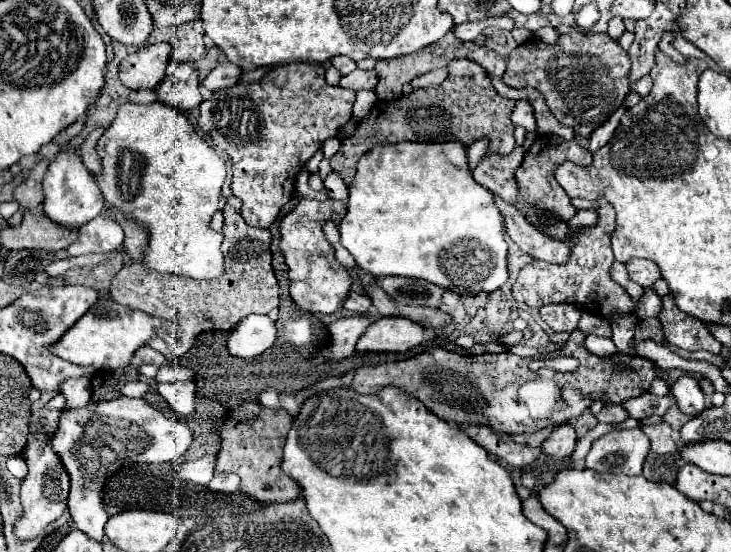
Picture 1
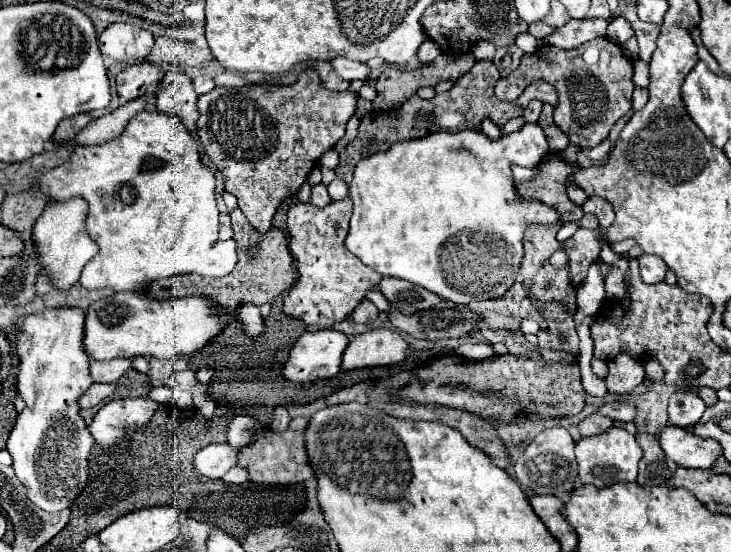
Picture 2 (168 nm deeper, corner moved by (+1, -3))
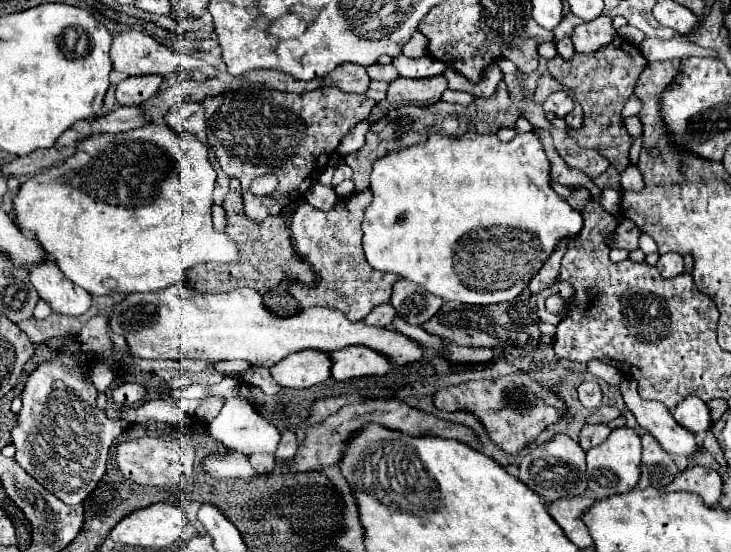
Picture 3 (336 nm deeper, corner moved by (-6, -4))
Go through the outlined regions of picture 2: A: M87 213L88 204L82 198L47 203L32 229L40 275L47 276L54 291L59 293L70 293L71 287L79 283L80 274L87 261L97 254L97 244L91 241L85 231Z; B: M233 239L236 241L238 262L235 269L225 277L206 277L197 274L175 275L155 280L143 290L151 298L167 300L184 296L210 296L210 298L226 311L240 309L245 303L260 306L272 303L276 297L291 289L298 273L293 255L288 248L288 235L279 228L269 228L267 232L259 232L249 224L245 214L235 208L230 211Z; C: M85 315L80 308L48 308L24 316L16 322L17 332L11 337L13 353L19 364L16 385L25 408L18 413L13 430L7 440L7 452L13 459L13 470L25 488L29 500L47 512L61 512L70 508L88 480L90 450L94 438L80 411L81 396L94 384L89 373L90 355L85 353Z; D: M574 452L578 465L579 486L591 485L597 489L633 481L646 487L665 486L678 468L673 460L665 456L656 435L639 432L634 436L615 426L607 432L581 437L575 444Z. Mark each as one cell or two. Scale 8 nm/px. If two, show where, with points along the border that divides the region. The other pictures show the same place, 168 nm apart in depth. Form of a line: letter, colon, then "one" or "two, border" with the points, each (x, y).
A: one
B: one
C: one
D: two, border (635, 436), (636, 443), (641, 450), (636, 480)

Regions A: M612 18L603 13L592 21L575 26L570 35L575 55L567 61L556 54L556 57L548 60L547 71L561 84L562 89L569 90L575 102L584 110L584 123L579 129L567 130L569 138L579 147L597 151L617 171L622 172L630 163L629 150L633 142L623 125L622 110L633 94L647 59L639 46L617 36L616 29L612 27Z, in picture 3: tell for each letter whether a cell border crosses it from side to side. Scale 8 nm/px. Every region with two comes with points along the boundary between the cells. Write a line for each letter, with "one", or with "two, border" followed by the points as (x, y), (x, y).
A: two, border (617, 36), (591, 52), (576, 52)

